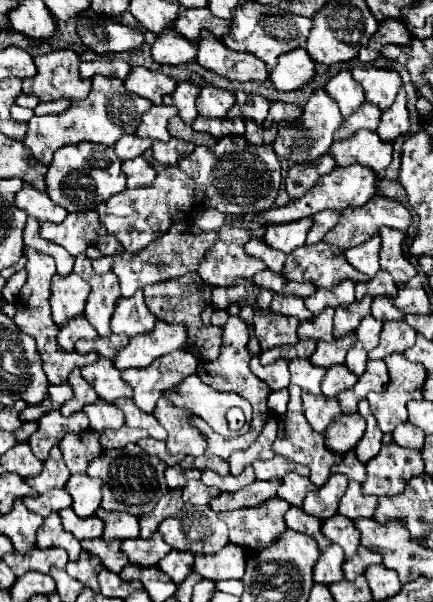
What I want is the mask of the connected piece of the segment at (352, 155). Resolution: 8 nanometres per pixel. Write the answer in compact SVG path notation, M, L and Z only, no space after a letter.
M360 129L352 137L332 145L332 155L340 167L360 163L372 167L376 173L384 171L392 161L392 143L382 141L374 131Z

